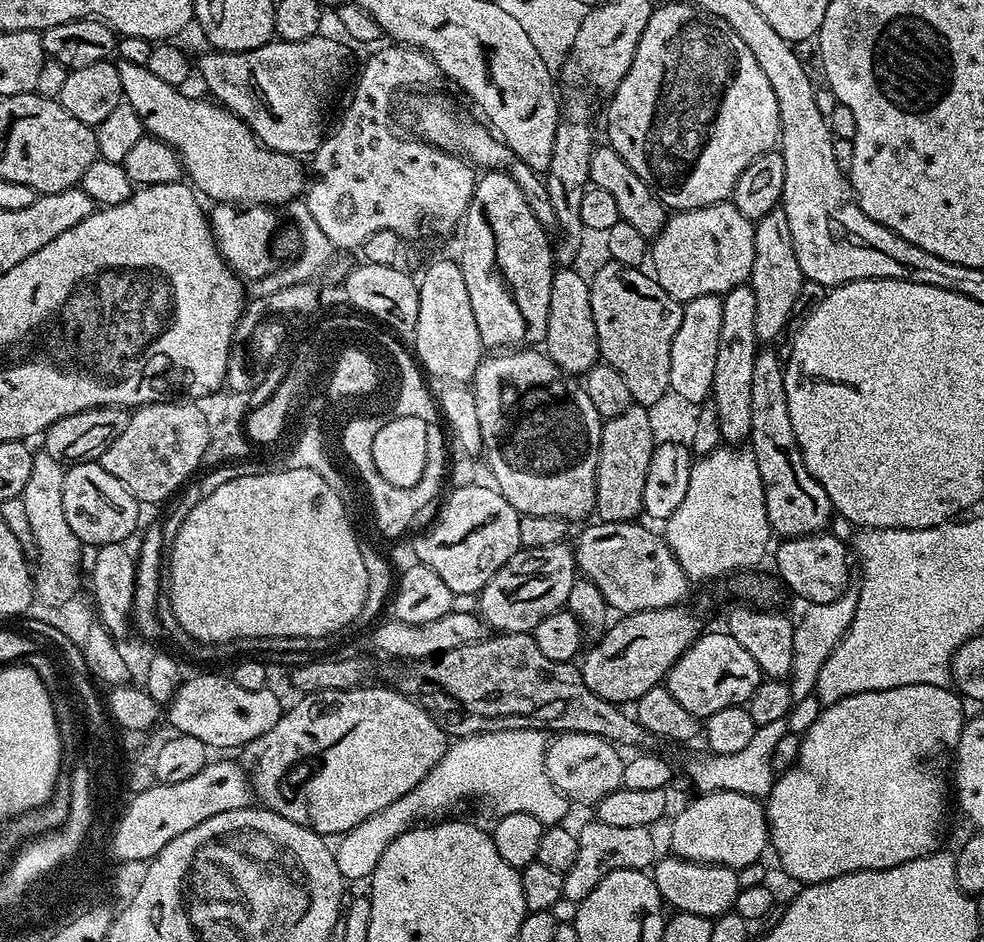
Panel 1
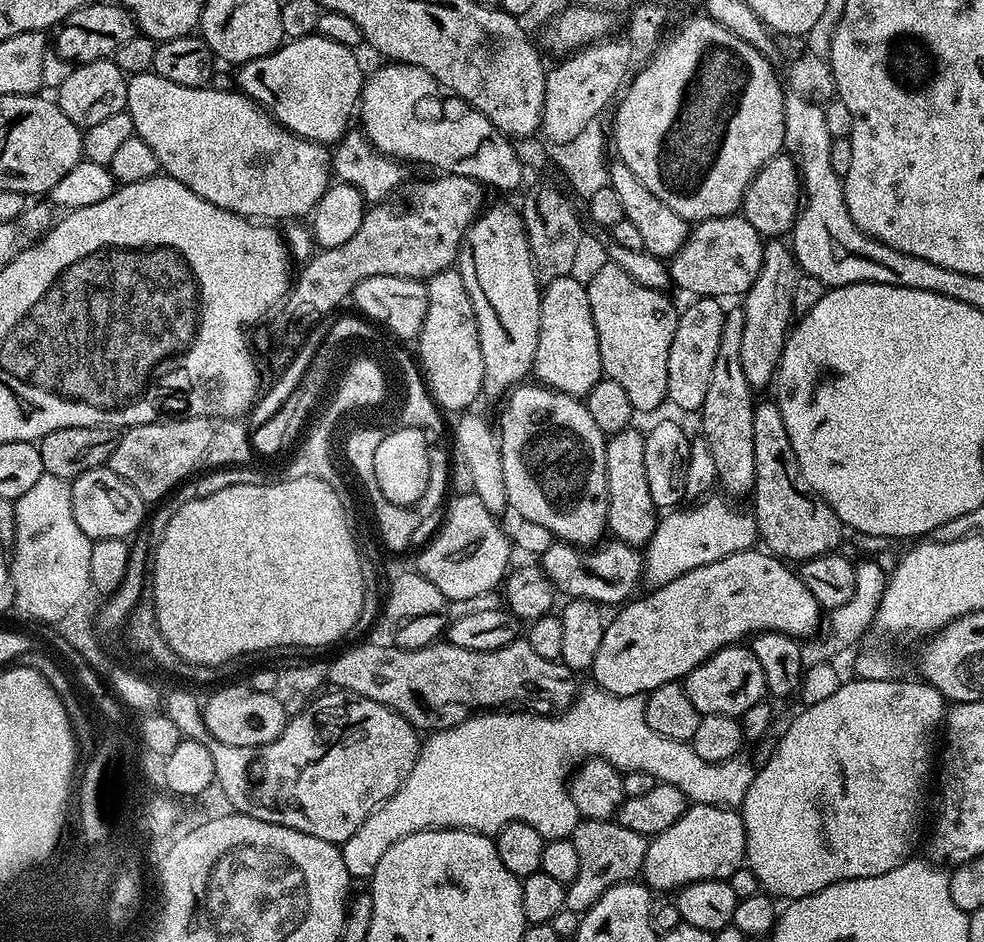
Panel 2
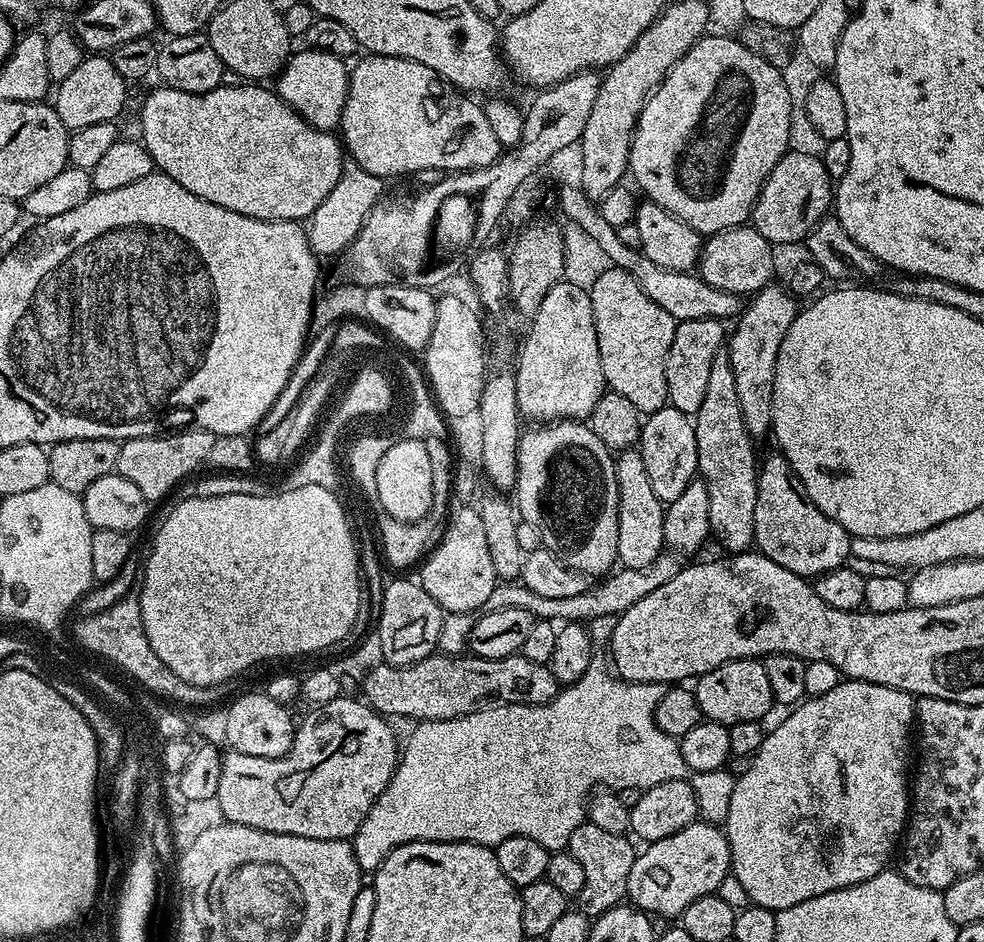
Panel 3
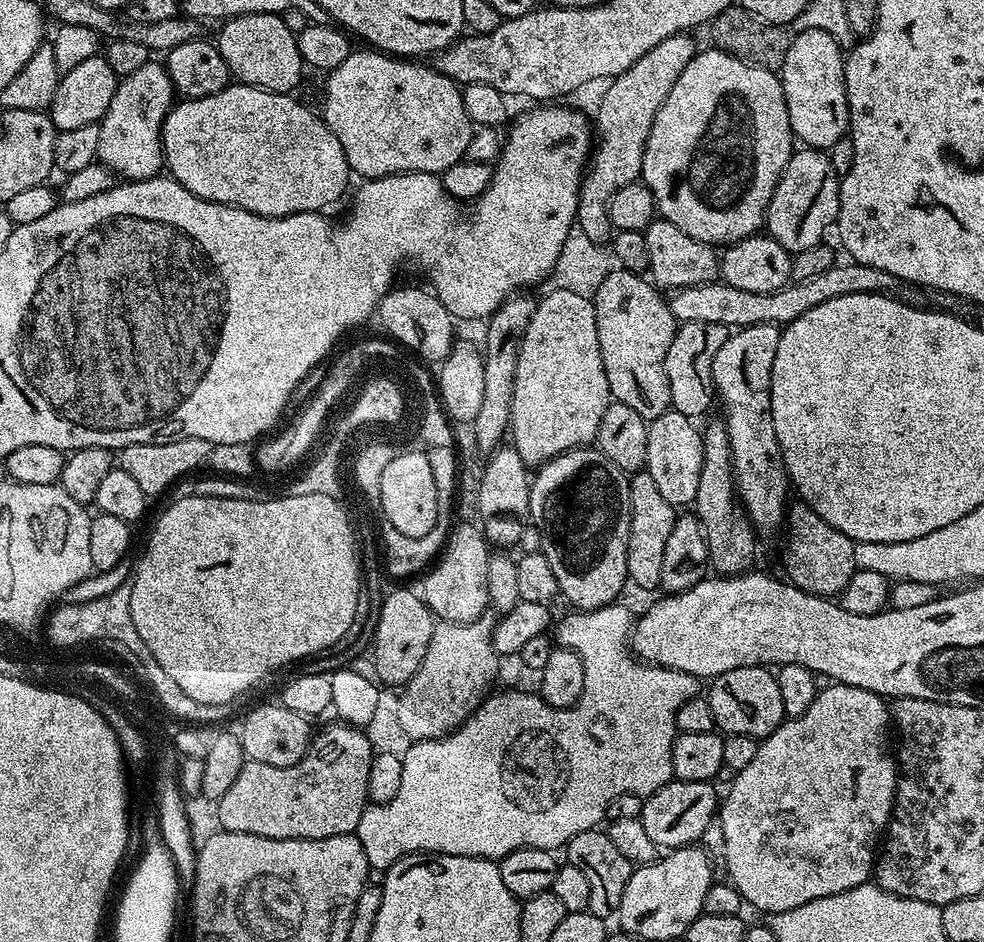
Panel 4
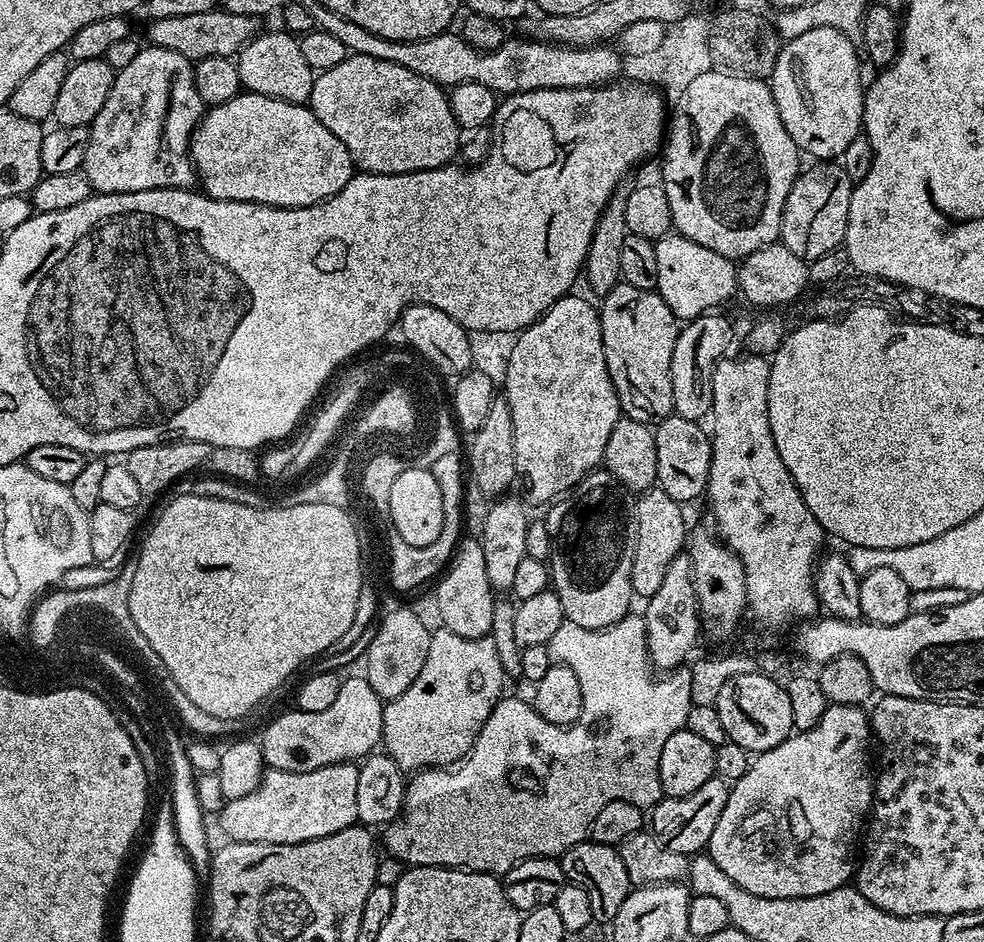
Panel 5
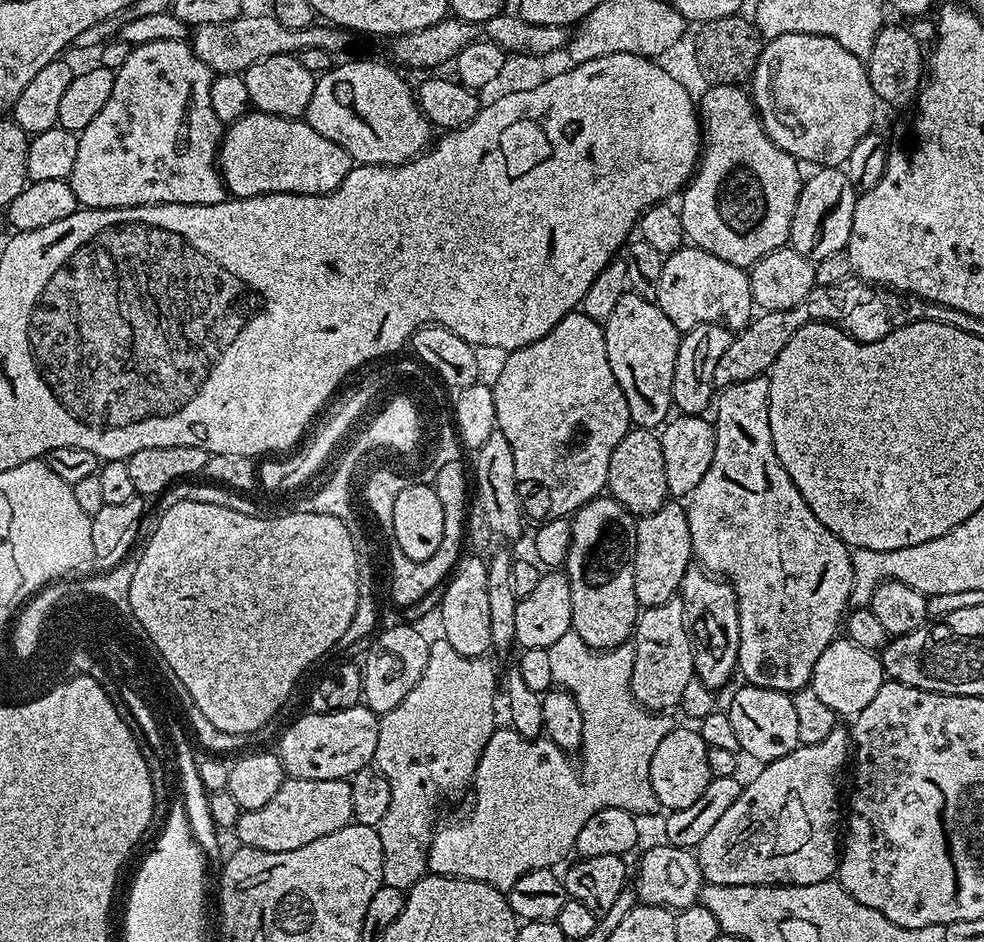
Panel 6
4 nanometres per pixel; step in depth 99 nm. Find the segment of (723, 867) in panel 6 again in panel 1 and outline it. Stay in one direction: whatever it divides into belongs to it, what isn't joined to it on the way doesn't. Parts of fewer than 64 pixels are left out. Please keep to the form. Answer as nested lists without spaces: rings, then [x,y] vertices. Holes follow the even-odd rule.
[[[919,684],[918,686],[898,686],[894,690],[881,692],[850,694],[838,702],[821,707],[816,721],[805,730],[804,736],[799,737],[800,748],[796,751],[794,766],[777,775],[764,804],[764,814],[768,817],[770,848],[773,853],[776,851],[785,874],[801,880],[799,883],[807,886],[826,882],[830,878],[838,878],[842,874],[851,872],[886,870],[890,866],[902,866],[902,862],[910,862],[914,858],[929,856],[937,851],[941,847],[940,831],[944,828],[948,800],[950,804],[950,784],[946,779],[946,773],[950,768],[950,757],[958,746],[958,738],[966,723],[963,703],[965,704],[965,701],[951,687]]]

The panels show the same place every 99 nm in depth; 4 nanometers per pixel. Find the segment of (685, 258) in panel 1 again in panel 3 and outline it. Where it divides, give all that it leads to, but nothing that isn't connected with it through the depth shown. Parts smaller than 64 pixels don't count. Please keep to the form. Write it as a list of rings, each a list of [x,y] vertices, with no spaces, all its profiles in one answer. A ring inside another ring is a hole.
[[[751,226],[714,232],[703,241],[698,274],[718,290],[748,298],[773,283],[775,276],[772,275],[776,272],[776,260],[772,257],[772,252],[773,245]]]

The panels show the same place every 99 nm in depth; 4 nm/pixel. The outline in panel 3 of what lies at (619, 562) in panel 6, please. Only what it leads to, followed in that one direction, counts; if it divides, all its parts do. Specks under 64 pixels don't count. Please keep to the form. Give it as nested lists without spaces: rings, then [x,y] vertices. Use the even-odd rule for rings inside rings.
[[[578,420],[540,422],[529,428],[532,428],[529,432],[528,429],[521,431],[518,446],[518,478],[514,489],[514,507],[519,519],[530,522],[530,526],[534,526],[538,530],[538,534],[542,534],[544,547],[560,559],[567,568],[573,568],[575,572],[580,572],[589,578],[595,578],[595,576],[600,578],[611,573],[618,564],[618,478],[616,477],[613,449],[607,448],[602,442],[602,438],[598,438],[598,434],[594,434],[592,427]]]

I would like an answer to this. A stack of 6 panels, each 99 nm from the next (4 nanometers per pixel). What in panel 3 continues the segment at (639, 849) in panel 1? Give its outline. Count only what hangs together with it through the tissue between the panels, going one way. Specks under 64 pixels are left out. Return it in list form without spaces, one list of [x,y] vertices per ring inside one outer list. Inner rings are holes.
[[[591,822],[580,824],[578,830],[570,834],[567,851],[578,858],[578,862],[582,862],[582,870],[586,870],[586,886],[582,886],[578,900],[579,903],[584,903],[583,911],[589,917],[601,916],[627,897],[630,866],[634,866],[638,855],[631,843],[633,841],[627,835],[609,834],[607,830],[602,830]]]

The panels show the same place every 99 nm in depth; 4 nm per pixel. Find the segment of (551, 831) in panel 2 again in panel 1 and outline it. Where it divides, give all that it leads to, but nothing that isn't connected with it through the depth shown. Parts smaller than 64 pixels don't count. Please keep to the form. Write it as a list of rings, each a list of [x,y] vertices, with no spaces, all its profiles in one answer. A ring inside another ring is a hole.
[[[787,719],[778,722],[766,722],[759,725],[746,745],[746,750],[738,750],[734,754],[717,756],[715,754],[703,754],[704,756],[692,756],[688,760],[688,780],[697,789],[697,793],[706,792],[733,792],[734,794],[746,794],[757,798],[767,797],[772,783],[778,775],[772,763],[774,762],[774,750],[778,750],[778,742],[782,742],[789,735]],[[538,728],[494,730],[453,739],[434,770],[430,770],[430,774],[426,774],[410,794],[358,822],[358,826],[335,841],[334,851],[341,876],[348,882],[367,881],[376,868],[378,858],[382,858],[386,846],[390,846],[394,838],[417,822],[443,817],[448,814],[443,812],[450,811],[459,800],[481,800],[490,811],[496,812],[497,817],[525,812],[546,826],[559,825],[570,804],[546,774],[547,749],[545,733]]]

